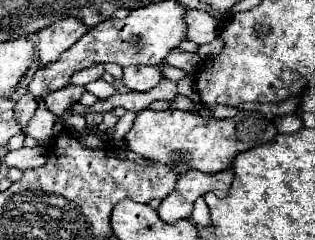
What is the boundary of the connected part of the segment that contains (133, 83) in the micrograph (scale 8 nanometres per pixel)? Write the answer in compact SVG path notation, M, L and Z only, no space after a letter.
M130 66L124 68L122 82L132 92L148 92L162 80L162 74L154 66Z

